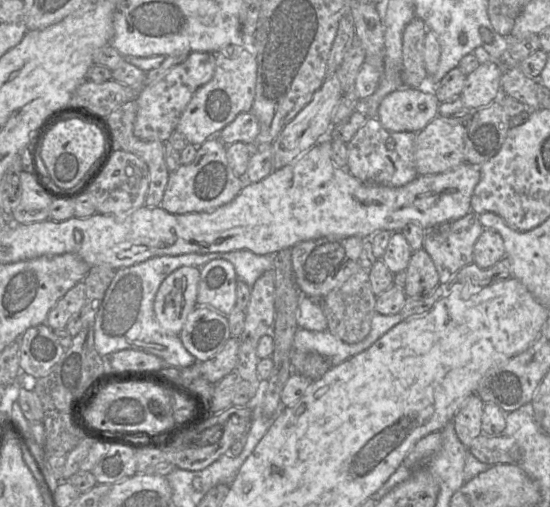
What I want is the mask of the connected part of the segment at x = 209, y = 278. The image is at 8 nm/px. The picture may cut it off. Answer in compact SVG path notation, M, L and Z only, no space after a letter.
M214 259L199 268L197 305L206 305L228 315L236 304L238 277L231 262Z

